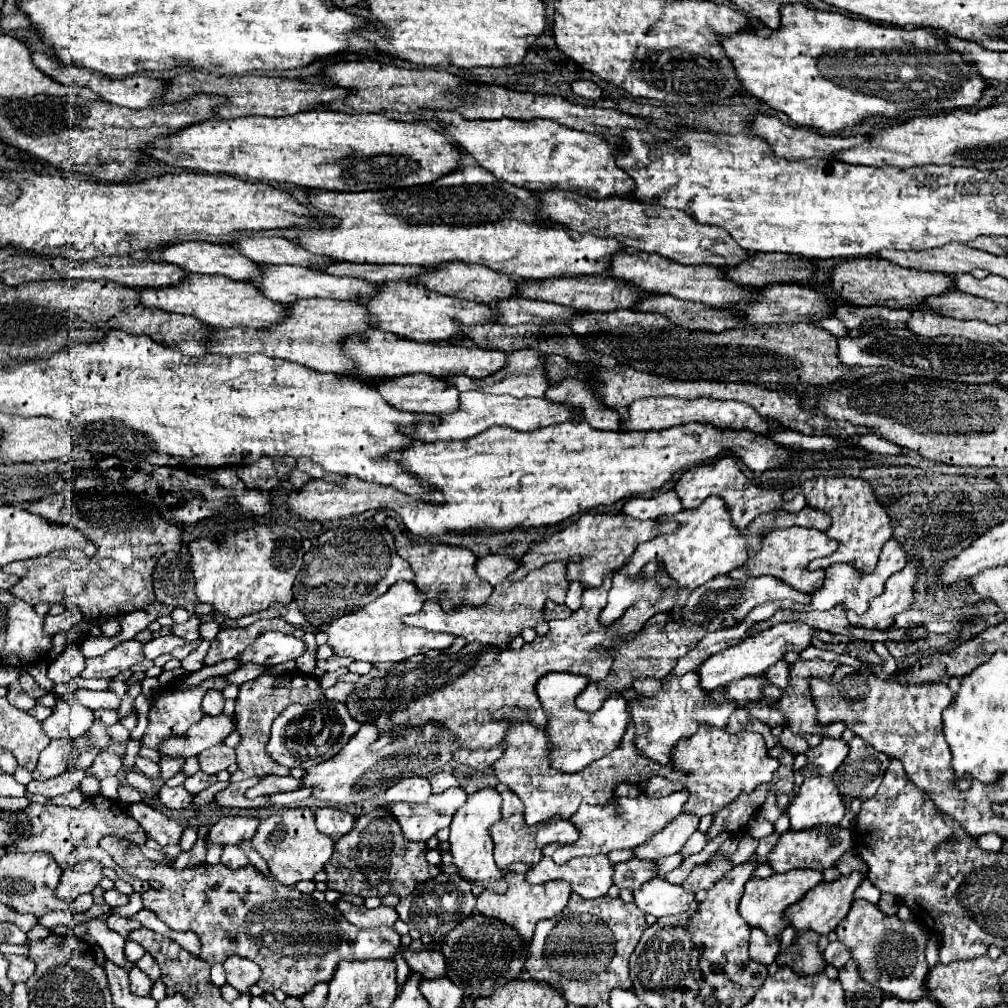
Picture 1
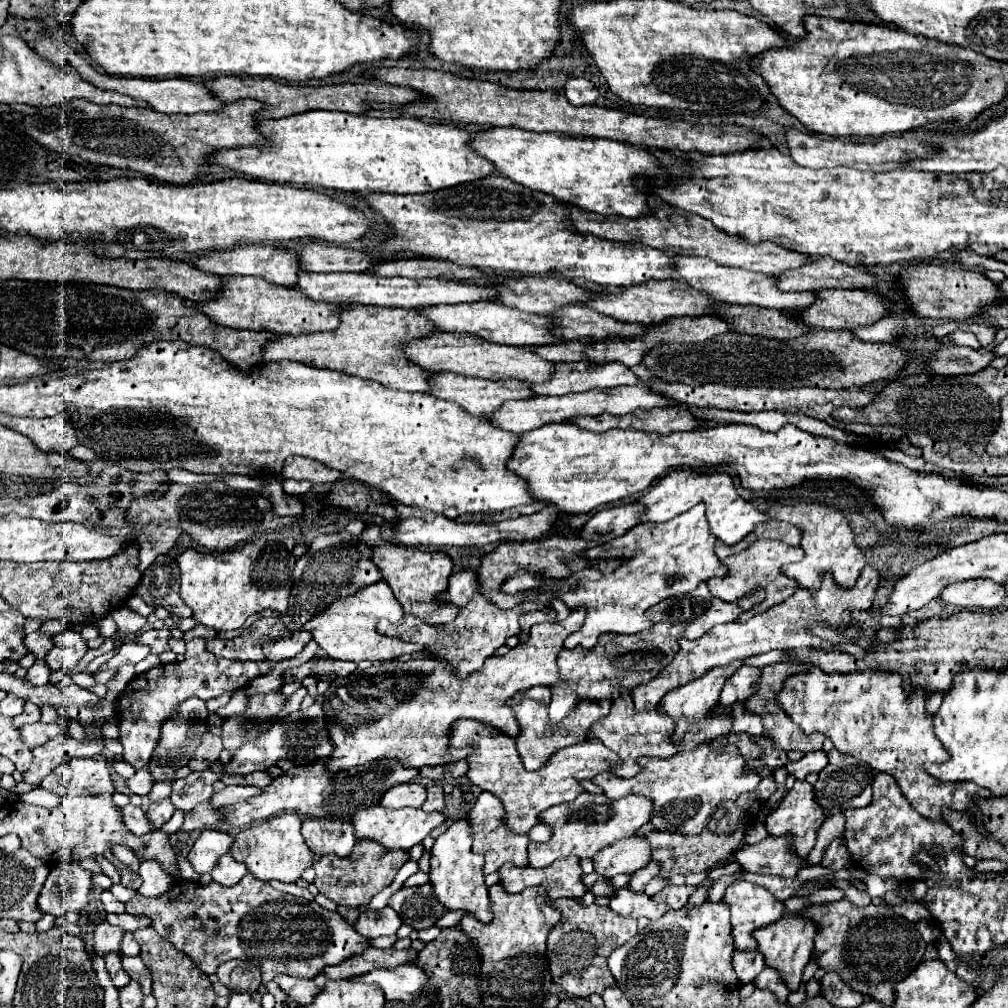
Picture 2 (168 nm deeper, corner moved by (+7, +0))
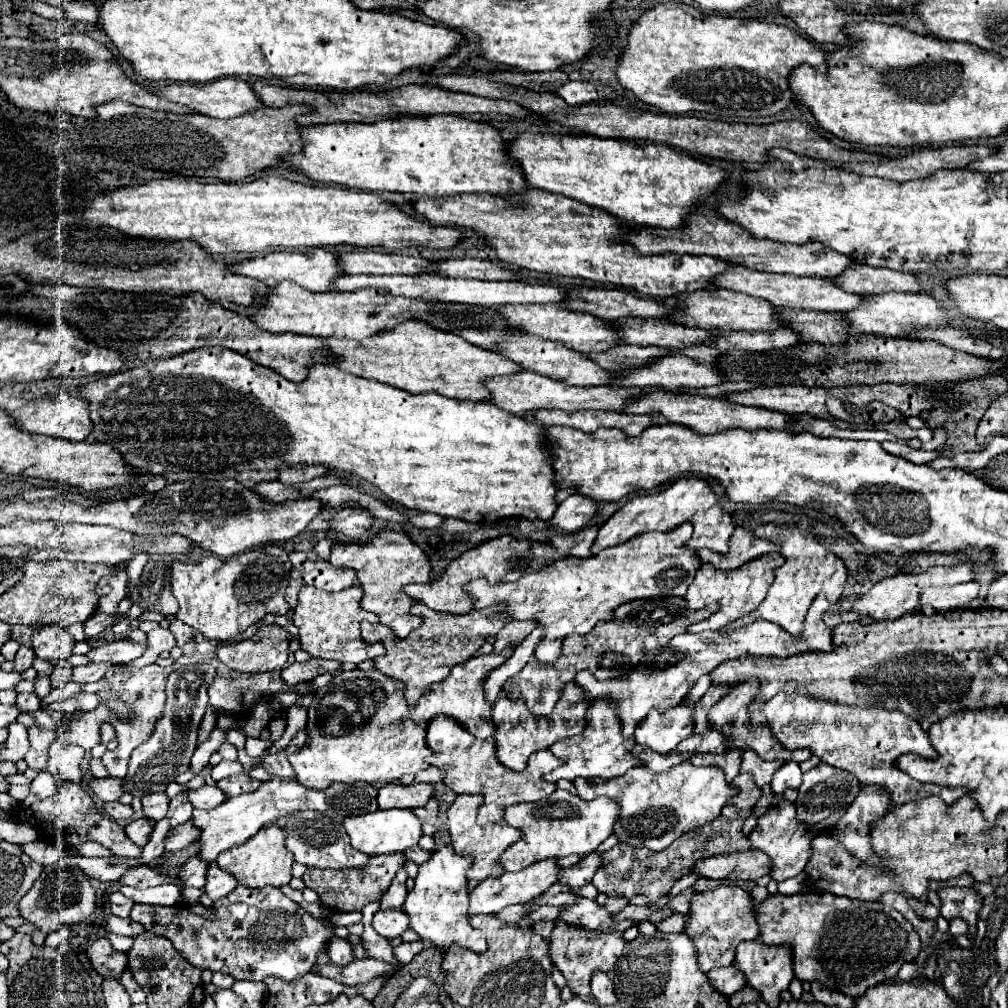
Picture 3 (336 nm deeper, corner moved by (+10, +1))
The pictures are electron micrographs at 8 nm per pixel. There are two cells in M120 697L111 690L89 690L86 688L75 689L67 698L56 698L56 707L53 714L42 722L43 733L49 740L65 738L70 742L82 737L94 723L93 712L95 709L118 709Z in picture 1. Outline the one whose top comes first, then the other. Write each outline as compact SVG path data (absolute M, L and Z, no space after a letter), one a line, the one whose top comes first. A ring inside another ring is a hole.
M86 688L75 689L70 696L81 702L87 709L118 709L120 697L111 690L89 690Z
M72 696L58 697L53 714L42 722L43 733L47 734L49 740L65 738L74 742L93 725L93 712Z

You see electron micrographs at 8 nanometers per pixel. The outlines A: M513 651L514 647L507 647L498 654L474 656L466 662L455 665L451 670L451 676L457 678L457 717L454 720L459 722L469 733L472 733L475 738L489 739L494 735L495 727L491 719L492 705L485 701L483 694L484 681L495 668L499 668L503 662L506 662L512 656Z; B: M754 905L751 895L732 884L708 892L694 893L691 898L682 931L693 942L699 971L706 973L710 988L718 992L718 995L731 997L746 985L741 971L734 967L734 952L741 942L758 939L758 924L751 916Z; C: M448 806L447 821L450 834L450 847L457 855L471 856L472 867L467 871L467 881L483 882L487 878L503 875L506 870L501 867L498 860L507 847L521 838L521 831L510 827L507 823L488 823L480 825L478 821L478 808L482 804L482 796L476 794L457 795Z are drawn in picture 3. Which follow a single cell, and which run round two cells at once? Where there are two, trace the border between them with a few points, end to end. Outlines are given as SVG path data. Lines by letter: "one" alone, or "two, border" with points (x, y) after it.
A: one
B: two, border (733, 965), (713, 967), (705, 972)
C: one

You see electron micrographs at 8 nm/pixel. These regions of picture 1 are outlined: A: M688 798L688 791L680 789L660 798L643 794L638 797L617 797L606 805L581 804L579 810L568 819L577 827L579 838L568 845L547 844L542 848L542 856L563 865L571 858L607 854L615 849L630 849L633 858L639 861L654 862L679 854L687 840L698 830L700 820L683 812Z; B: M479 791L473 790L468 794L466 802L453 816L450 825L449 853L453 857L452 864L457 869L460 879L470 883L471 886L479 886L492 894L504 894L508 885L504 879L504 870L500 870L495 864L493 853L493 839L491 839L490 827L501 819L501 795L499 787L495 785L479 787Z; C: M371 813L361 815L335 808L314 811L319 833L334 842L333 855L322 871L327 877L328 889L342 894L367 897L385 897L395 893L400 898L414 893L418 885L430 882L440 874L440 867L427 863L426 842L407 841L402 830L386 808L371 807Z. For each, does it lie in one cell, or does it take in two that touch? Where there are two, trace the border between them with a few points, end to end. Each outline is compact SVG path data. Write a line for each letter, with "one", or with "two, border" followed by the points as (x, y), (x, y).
A: two, border (682, 812), (657, 832), (632, 850)
B: one
C: two, border (356, 815), (353, 827), (334, 842)

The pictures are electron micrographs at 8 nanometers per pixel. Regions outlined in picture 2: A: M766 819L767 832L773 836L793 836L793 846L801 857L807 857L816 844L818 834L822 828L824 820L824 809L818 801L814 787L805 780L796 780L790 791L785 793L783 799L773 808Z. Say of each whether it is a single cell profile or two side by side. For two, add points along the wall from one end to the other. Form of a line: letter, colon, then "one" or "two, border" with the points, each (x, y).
A: one

